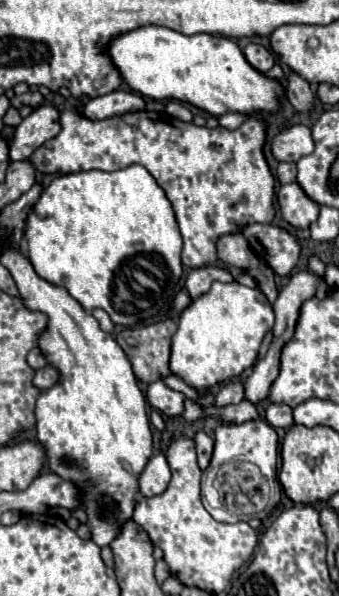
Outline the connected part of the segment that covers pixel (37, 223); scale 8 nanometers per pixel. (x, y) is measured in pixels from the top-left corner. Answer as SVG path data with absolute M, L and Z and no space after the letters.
M130 165L126 169L120 169L120 171L112 171L112 173L106 173L106 171L98 171L98 169L92 169L92 171L80 171L80 173L68 173L68 175L60 175L56 177L46 189L44 193L40 195L38 203L32 207L30 215L28 215L28 221L26 221L26 255L30 259L30 263L34 265L36 273L46 279L48 283L52 285L60 285L64 289L68 289L68 293L84 307L84 311L92 311L96 307L104 309L110 319L116 323L116 325L122 325L122 327L134 327L138 323L144 323L148 321L150 317L154 317L164 305L166 301L174 295L176 291L176 285L182 277L182 263L180 263L180 251L182 251L182 237L180 237L180 231L178 231L178 223L176 223L176 217L174 217L174 211L172 211L172 205L166 197L166 193L162 191L162 187L156 183L156 179L148 173L146 167L142 165Z

